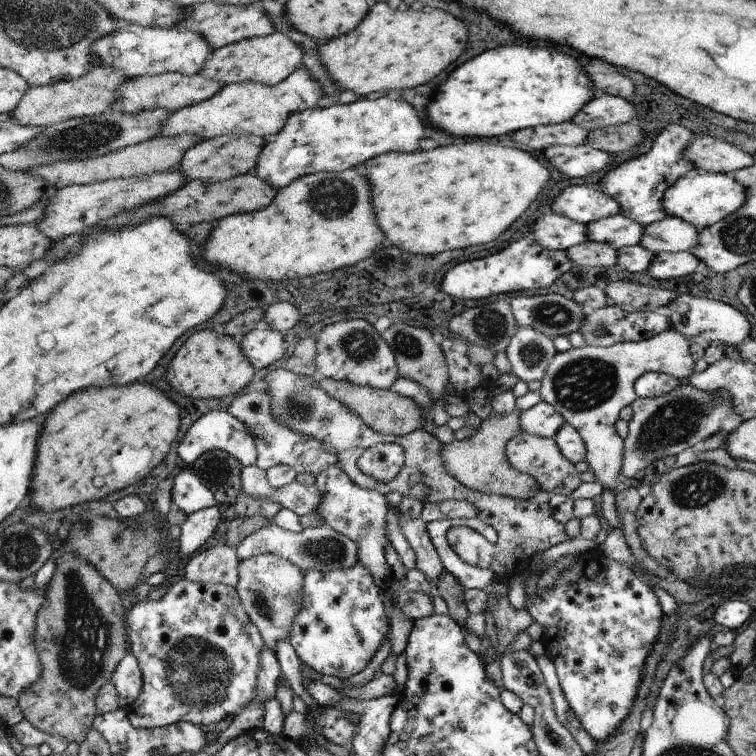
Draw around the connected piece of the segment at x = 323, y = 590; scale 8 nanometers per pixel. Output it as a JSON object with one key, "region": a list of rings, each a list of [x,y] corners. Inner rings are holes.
{"region":[[[357,558],[353,567],[333,571],[304,571],[302,606],[297,612],[290,644],[312,670],[346,679],[364,670],[389,633],[381,589]]]}

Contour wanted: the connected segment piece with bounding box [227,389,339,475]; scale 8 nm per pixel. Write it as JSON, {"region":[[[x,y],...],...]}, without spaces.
{"region":[[[267,390],[248,391],[236,396],[230,408],[227,410],[234,418],[237,418],[248,429],[254,437],[257,448],[257,459],[255,464],[262,470],[270,467],[287,464],[297,473],[312,473],[317,475],[329,466],[339,462],[336,453],[328,450],[323,442],[312,435],[293,431],[291,428],[280,423],[271,412],[271,396]]]}

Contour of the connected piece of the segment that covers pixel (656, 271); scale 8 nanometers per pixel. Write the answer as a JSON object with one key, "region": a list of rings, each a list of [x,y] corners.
{"region":[[[690,251],[658,253],[653,256],[648,274],[656,280],[670,280],[678,276],[688,276],[702,268],[700,261]]]}

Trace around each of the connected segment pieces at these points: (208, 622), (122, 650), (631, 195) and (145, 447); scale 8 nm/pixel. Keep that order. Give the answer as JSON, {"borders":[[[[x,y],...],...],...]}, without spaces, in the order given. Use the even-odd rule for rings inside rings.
{"borders":[[[[181,579],[169,586],[167,594],[158,601],[143,601],[133,606],[128,614],[128,636],[132,654],[138,661],[143,674],[143,685],[138,698],[126,709],[127,717],[132,726],[140,729],[154,729],[163,726],[174,725],[178,721],[194,723],[196,726],[204,725],[212,729],[220,720],[226,718],[228,714],[236,716],[242,712],[253,698],[256,698],[256,682],[258,682],[258,672],[260,672],[260,650],[262,650],[263,638],[256,625],[247,615],[246,608],[238,598],[238,591],[232,586],[224,583],[204,584]]],[[[64,550],[56,556],[55,571],[45,592],[45,603],[36,613],[34,644],[42,660],[43,674],[42,680],[36,681],[31,690],[20,698],[25,719],[42,732],[64,738],[68,744],[83,743],[98,714],[95,703],[98,691],[111,680],[116,667],[126,656],[126,630],[119,592],[76,551]]],[[[678,124],[666,126],[656,138],[648,150],[607,172],[603,179],[599,180],[598,189],[600,192],[611,196],[620,207],[620,214],[633,221],[639,222],[644,227],[653,222],[659,221],[668,216],[663,209],[663,196],[665,190],[674,184],[682,175],[693,171],[694,166],[683,157],[683,150],[691,141],[693,133]]],[[[148,384],[112,386],[112,388],[88,388],[80,394],[72,394],[48,414],[48,430],[44,430],[44,452],[40,454],[40,466],[36,466],[36,478],[32,478],[32,504],[42,512],[56,512],[62,508],[76,507],[90,500],[116,497],[118,490],[146,478],[170,452],[180,428],[178,406],[160,390]]]]}

